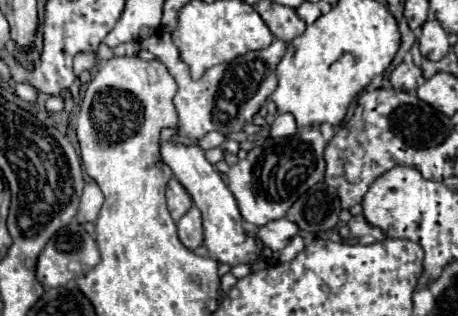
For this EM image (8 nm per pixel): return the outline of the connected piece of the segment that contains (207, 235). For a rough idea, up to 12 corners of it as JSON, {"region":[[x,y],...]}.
{"region":[[160,135],[162,161],[202,213],[218,263],[256,263],[236,199],[198,145]]}

